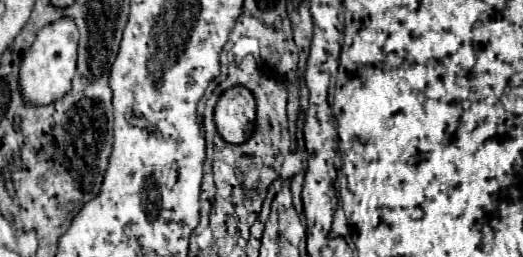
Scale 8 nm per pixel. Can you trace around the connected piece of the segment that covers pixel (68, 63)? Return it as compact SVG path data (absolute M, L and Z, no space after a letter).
M59 19L55 23L49 23L37 33L35 43L31 45L29 53L23 57L19 69L19 87L25 105L43 107L65 97L65 93L71 89L71 79L75 75L77 41L79 41L79 31L71 19Z

